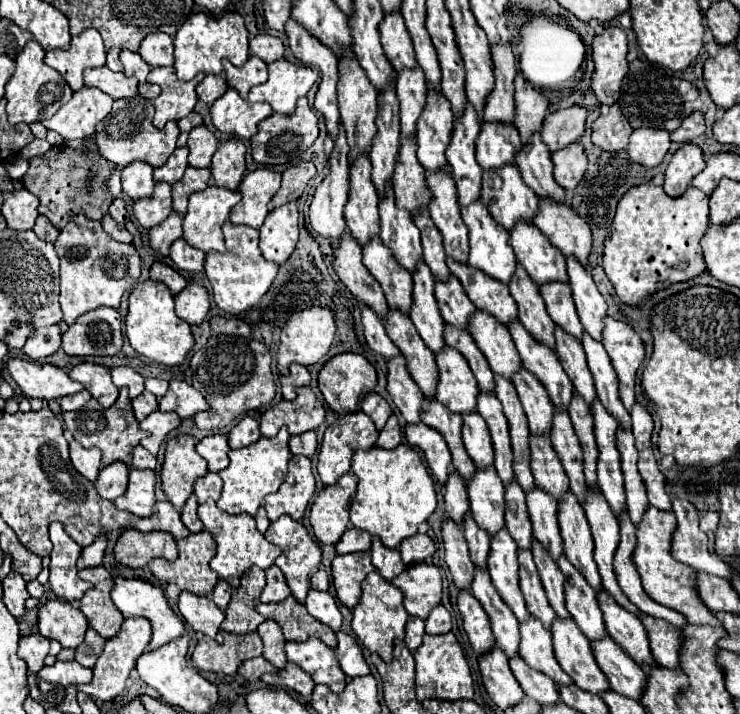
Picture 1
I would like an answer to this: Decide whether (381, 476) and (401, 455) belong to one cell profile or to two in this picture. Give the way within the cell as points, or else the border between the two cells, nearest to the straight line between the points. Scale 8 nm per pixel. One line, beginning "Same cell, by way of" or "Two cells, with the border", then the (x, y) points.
Same cell, by way of (381, 474), (395, 467)

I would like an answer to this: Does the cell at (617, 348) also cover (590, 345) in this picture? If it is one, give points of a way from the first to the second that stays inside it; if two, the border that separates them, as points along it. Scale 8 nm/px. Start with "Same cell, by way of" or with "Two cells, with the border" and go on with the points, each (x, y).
Two cells, with the border (602, 343), (608, 356), (611, 358), (612, 366), (617, 374), (622, 404), (629, 411)

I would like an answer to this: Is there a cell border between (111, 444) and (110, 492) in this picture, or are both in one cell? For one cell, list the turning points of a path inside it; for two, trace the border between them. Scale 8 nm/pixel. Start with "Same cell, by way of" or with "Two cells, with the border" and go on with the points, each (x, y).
Two cells, with the border (102, 466), (107, 466), (108, 464), (111, 464), (115, 461), (122, 461), (124, 462), (124, 464), (127, 464), (130, 467)

